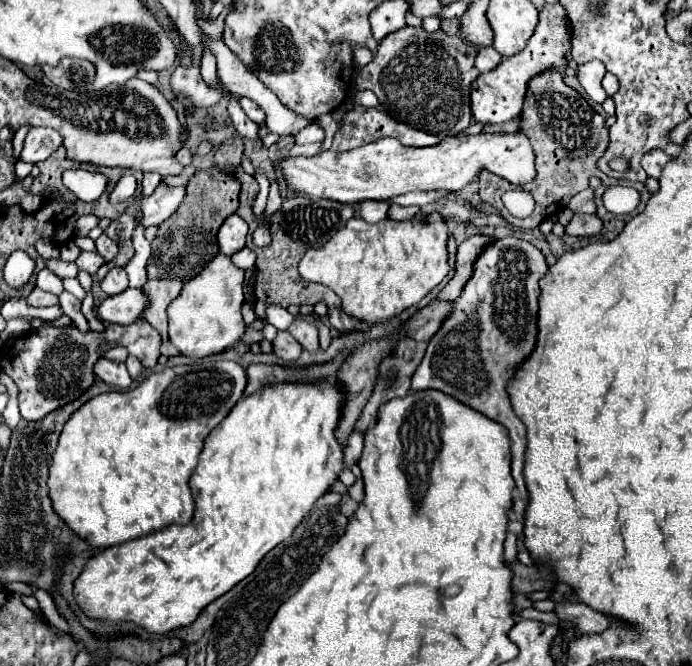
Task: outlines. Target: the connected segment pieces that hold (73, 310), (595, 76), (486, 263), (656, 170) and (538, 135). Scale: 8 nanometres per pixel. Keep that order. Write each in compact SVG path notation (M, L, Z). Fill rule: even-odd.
M62 292L60 296L60 310L74 322L74 326L78 328L78 330L84 330L84 332L88 332L90 328L88 328L88 322L86 322L86 318L82 316L82 312L80 312L80 300L76 298L76 296L72 296L70 292Z
M580 64L578 66L578 80L582 84L582 88L588 92L588 96L596 102L604 102L608 98L608 94L602 88L602 78L606 74L604 64Z
M496 238L492 246L488 246L474 264L474 278L464 286L460 298L454 302L454 314L442 324L440 332L430 340L426 356L418 366L412 378L412 390L440 390L454 400L470 406L472 410L484 414L486 418L502 424L508 430L508 438L512 442L512 462L520 466L524 460L524 424L516 418L506 392L506 382L512 376L512 368L520 364L536 346L536 310L538 310L538 280L548 272L548 264L544 254L526 240L520 238Z
M650 150L644 158L642 158L642 168L646 170L646 174L650 178L660 178L660 172L664 168L664 164L668 164L672 160L672 156L668 156L666 152L662 150Z
M548 68L548 70L540 72L538 76L534 76L528 82L524 110L522 110L522 122L520 122L520 130L528 136L528 140L532 142L532 148L536 152L536 178L534 178L534 182L528 182L528 184L524 184L520 188L532 192L532 196L536 200L536 208L524 220L514 218L504 208L500 196L504 194L504 190L512 190L512 188L518 188L518 186L506 182L504 178L500 178L500 176L496 176L496 174L492 174L488 170L482 170L478 174L482 202L494 206L502 214L502 218L506 222L510 222L512 226L518 226L518 228L536 228L536 226L540 226L542 220L546 220L546 218L558 214L560 210L564 210L568 206L570 198L574 194L578 194L580 190L588 188L588 180L592 176L596 176L596 178L602 180L602 186L596 192L598 216L604 222L606 220L614 220L614 218L620 218L624 222L630 222L636 214L644 212L644 208L646 208L646 204L650 200L650 192L640 182L614 180L614 178L608 178L604 172L596 170L596 158L602 158L602 154L608 148L608 128L604 128L604 126L606 126L604 124L604 118L574 88L570 88L564 82L564 76L562 76L562 72L558 68ZM610 186L630 186L630 188L638 190L640 192L640 204L638 204L638 208L634 212L630 212L630 214L624 214L624 216L616 216L616 214L608 212L604 208L604 204L602 204L602 192L606 188L610 188Z

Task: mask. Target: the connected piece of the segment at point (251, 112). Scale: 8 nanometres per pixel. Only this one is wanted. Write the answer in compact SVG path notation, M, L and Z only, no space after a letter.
M240 98L240 104L244 106L244 112L246 112L256 124L262 124L262 122L266 120L264 110L262 110L258 104L254 104L252 100L248 100L248 98Z

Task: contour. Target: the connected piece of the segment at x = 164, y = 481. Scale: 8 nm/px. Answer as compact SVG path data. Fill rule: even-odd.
M200 362L194 364L186 364L186 366L174 366L168 368L164 372L152 374L148 376L138 388L134 390L126 390L126 392L104 392L96 398L92 398L90 402L86 402L64 426L60 438L58 438L58 446L56 452L52 456L52 464L50 464L50 472L48 472L48 496L52 500L52 508L54 512L64 520L64 524L76 532L82 540L86 540L92 548L108 548L108 546L116 546L122 542L128 542L132 538L140 538L146 536L154 530L160 530L168 524L188 524L192 520L194 514L194 502L192 502L192 494L190 494L190 486L188 486L188 478L192 476L196 464L198 464L198 456L202 452L204 446L204 438L228 416L228 412L234 408L234 404L242 398L246 388L246 372L240 364L236 362L216 362L212 368L204 368Z

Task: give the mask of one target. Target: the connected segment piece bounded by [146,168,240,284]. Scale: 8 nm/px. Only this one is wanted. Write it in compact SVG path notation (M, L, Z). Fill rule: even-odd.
M216 168L200 170L192 176L186 186L186 196L178 210L158 226L156 238L152 240L152 256L146 264L148 278L154 280L182 280L184 284L198 276L216 254L218 254L218 240L216 234L224 220L238 210L238 194L240 182Z

